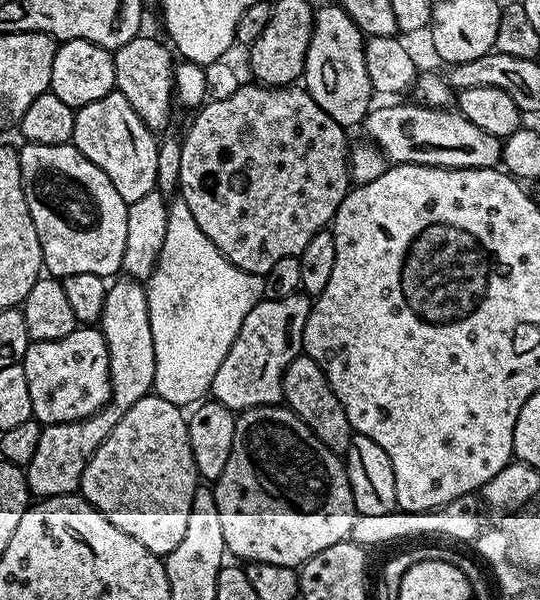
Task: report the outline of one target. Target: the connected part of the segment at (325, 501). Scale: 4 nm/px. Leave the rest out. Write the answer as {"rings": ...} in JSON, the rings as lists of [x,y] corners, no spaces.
{"rings":[[[284,404],[260,405],[254,409],[242,409],[236,414],[236,419],[235,443],[231,443],[231,455],[227,459],[227,467],[223,467],[223,475],[219,475],[219,479],[212,486],[213,494],[215,495],[215,507],[219,507],[219,520],[223,526],[223,539],[225,540],[226,550],[230,554],[234,553],[235,556],[242,557],[242,559],[237,559],[245,563],[258,561],[259,563],[275,563],[276,565],[300,567],[315,555],[319,555],[319,551],[346,540],[359,514],[353,502],[351,487],[349,486],[349,476],[345,474],[342,458],[338,454],[332,453],[314,435],[311,427],[307,427],[307,423],[303,423],[303,419],[299,419],[299,415],[292,413]]]}

